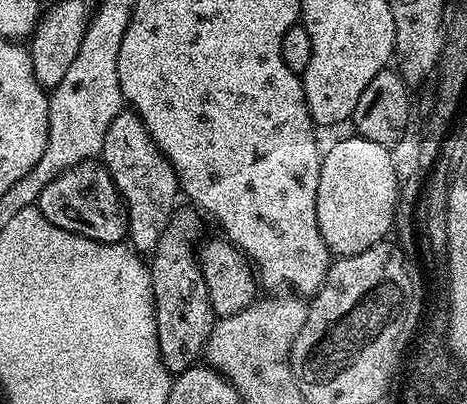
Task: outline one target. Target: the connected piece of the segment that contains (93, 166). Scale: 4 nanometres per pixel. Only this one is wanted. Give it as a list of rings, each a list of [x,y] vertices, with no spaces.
[[[97,159],[81,161],[64,170],[58,177],[44,186],[36,203],[44,218],[60,230],[80,234],[105,244],[120,244],[127,239],[126,209],[122,206],[122,195],[112,182],[105,164]]]

